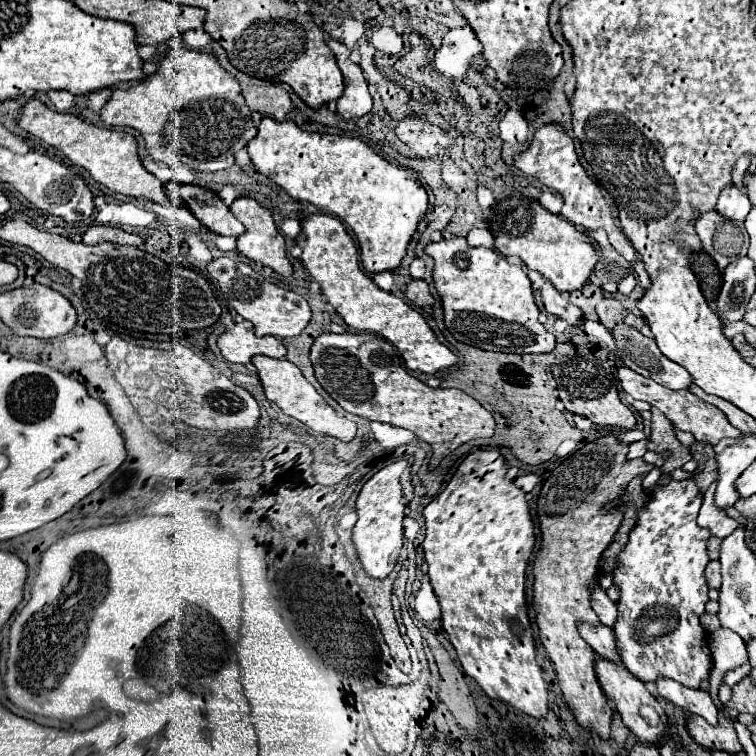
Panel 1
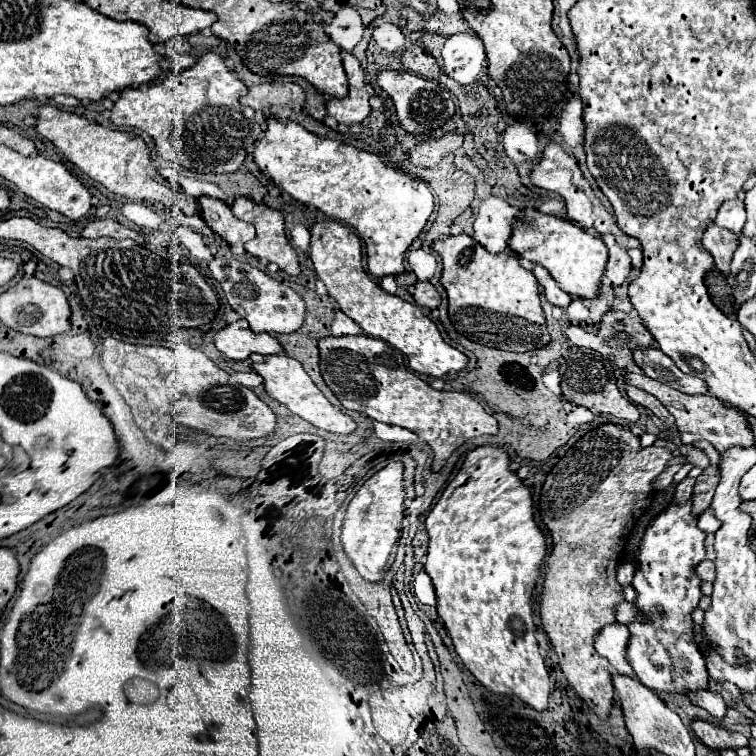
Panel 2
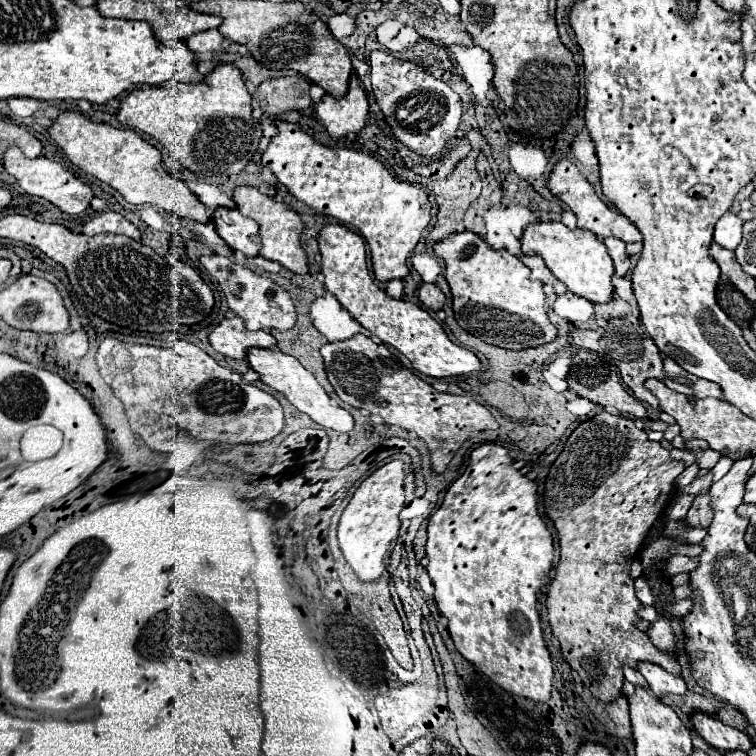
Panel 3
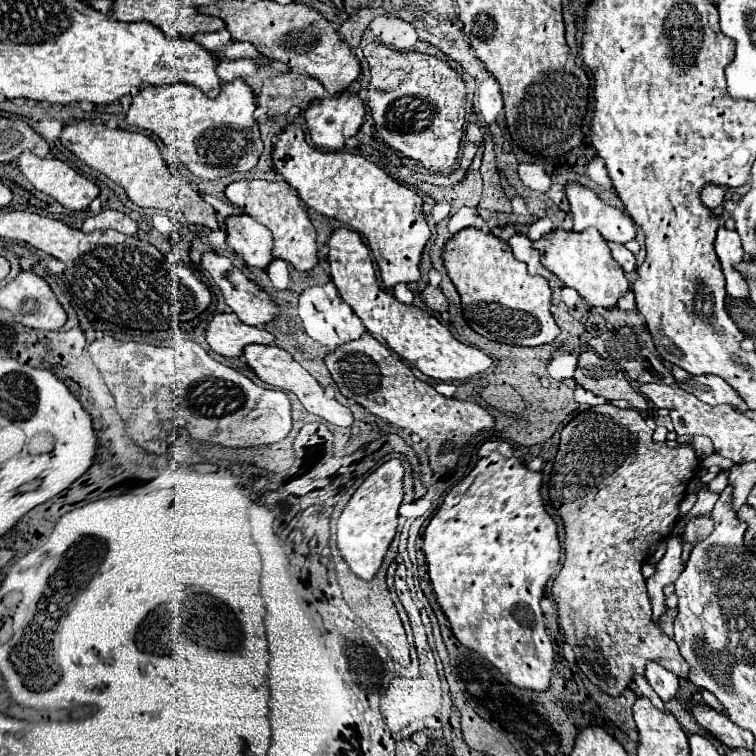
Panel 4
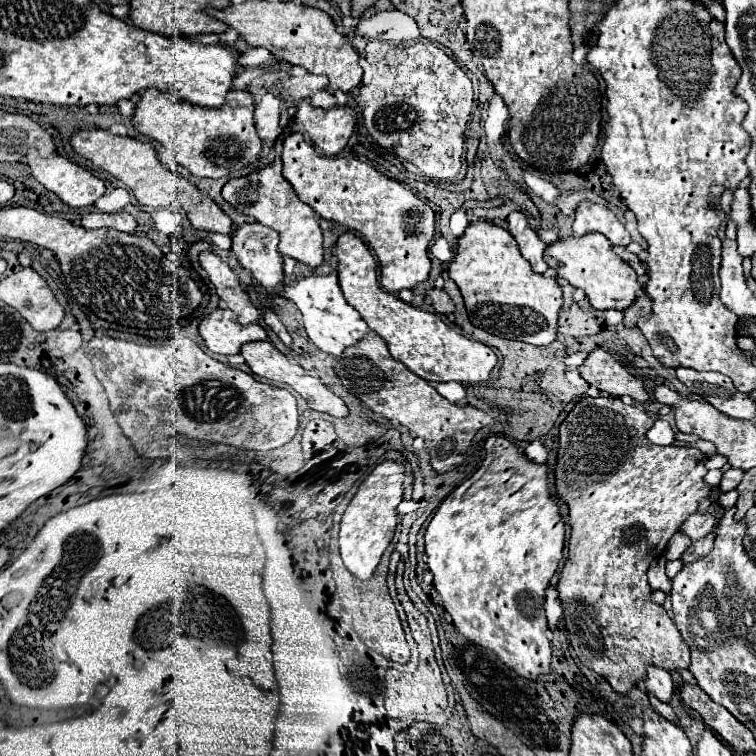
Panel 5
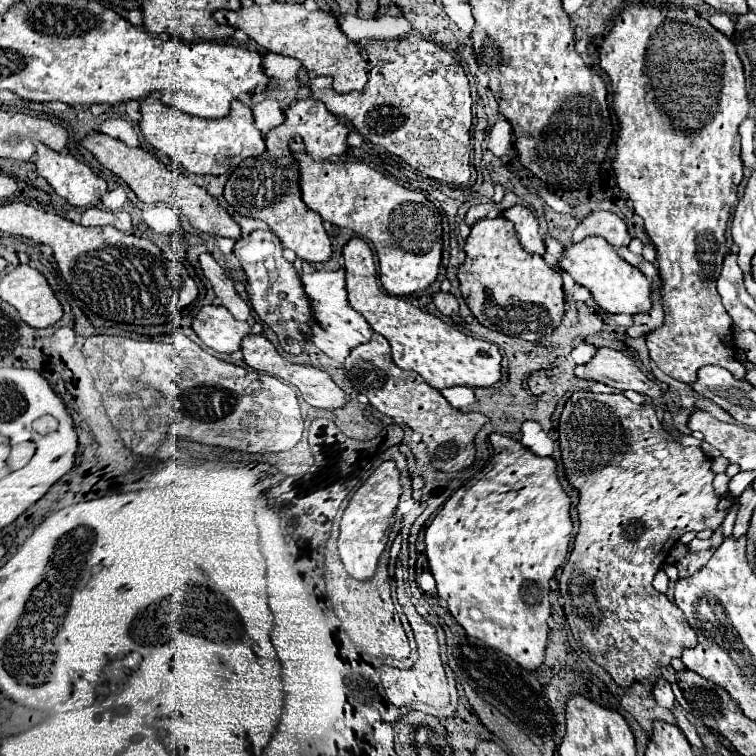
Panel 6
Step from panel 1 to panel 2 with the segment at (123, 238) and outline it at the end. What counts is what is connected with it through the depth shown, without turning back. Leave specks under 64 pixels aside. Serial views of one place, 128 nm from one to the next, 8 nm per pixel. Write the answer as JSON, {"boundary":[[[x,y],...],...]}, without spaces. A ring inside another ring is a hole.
{"boundary":[[[96,218],[92,222],[86,224],[84,232],[82,232],[84,238],[100,238],[100,236],[110,236],[110,238],[130,238],[134,240],[136,244],[144,244],[144,238],[142,234],[122,226],[118,220],[112,220],[112,218]]]}

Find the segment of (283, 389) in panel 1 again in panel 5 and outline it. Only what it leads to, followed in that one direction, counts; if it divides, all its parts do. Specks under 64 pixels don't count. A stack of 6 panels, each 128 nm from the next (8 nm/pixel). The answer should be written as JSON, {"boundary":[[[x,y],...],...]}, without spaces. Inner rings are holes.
{"boundary":[[[262,340],[262,342],[246,342],[242,344],[242,350],[240,354],[246,358],[246,364],[250,366],[250,370],[262,378],[268,378],[272,382],[282,382],[282,384],[288,384],[292,386],[292,390],[296,390],[308,404],[312,410],[318,410],[318,412],[326,412],[334,418],[342,418],[348,414],[348,408],[344,404],[342,398],[338,398],[328,386],[322,384],[322,380],[318,376],[310,376],[300,364],[294,364],[290,362],[282,352],[278,352],[270,340]]]}

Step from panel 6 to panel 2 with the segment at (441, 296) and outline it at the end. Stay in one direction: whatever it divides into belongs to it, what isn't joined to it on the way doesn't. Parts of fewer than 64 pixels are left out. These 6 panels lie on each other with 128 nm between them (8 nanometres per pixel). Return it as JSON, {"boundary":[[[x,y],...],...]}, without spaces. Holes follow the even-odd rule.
{"boundary":[[[416,282],[412,296],[414,296],[416,304],[422,308],[434,310],[440,306],[440,294],[436,292],[436,288],[430,282]]]}

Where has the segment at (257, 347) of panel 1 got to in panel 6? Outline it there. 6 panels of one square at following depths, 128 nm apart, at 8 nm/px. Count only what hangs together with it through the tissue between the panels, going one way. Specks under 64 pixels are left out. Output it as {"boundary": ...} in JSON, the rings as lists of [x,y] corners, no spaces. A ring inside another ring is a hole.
{"boundary":[[[210,304],[194,316],[192,330],[208,348],[232,354],[240,350],[246,334],[260,334],[262,326],[258,322],[238,322],[224,306]]]}

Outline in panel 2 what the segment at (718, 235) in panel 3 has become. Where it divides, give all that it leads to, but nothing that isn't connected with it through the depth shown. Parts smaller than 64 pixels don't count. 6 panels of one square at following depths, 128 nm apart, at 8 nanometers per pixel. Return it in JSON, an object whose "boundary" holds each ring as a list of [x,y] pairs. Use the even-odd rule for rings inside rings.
{"boundary":[[[730,200],[724,202],[718,210],[718,216],[714,220],[718,226],[730,230],[734,236],[742,236],[742,228],[746,222],[746,210],[744,210],[744,202],[742,200]]]}

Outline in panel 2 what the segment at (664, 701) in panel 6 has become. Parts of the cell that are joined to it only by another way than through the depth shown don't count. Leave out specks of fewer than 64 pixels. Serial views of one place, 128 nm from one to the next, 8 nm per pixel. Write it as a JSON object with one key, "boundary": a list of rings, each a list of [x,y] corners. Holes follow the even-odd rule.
{"boundary":[[[686,502],[682,506],[668,506],[664,512],[658,514],[658,518],[648,526],[640,550],[638,550],[638,568],[632,580],[632,586],[638,592],[636,606],[640,612],[648,616],[648,622],[634,620],[628,624],[630,628],[630,644],[626,650],[628,662],[636,670],[636,676],[640,682],[654,690],[654,692],[696,692],[708,688],[708,670],[705,657],[700,651],[694,636],[692,636],[692,610],[698,606],[698,600],[702,596],[700,592],[700,580],[694,574],[694,566],[704,560],[704,538],[706,534],[696,526],[696,516],[692,516],[692,504]]]}

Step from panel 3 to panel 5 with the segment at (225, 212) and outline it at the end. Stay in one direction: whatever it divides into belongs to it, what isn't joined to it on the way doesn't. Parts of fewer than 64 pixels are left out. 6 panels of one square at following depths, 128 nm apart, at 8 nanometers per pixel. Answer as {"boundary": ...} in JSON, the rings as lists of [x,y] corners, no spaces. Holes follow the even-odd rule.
{"boundary":[[[258,222],[238,226],[232,234],[232,252],[268,294],[282,294],[284,262],[272,228]]]}

